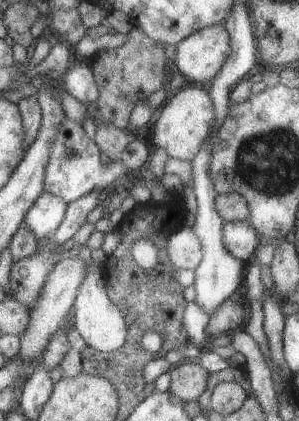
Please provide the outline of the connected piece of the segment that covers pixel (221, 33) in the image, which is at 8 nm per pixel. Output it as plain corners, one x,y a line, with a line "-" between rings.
222,22
193,31
175,46
176,57
172,61
189,85
212,80
231,52
229,35

